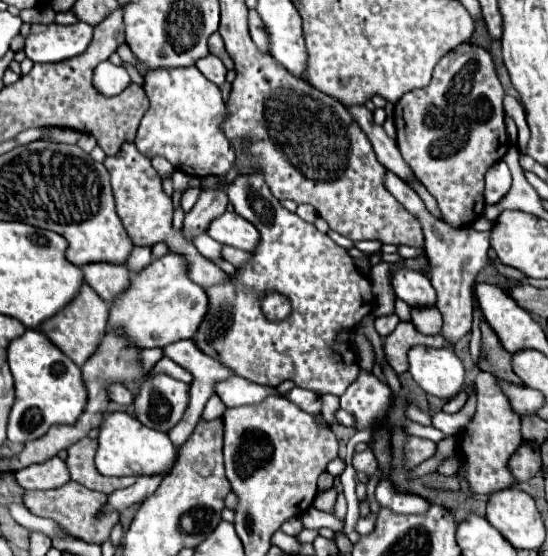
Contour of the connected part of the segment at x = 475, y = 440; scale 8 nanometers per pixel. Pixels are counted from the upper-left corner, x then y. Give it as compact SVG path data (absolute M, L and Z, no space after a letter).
M480 373L476 377L476 389L478 409L468 427L458 435L458 449L462 449L462 455L466 459L466 481L470 489L480 495L490 495L514 483L514 477L506 469L506 463L522 441L520 417L512 411L506 395L502 395L500 385L490 373Z

